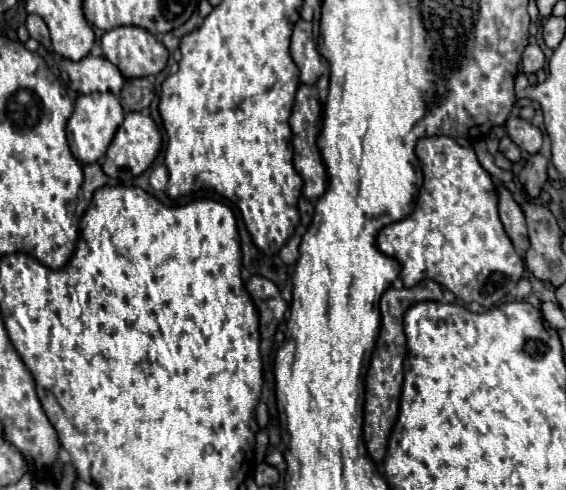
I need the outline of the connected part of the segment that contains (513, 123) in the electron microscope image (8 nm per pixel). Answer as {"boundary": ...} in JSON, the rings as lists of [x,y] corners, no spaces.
{"boundary":[[[510,117],[506,121],[506,131],[510,135],[510,139],[524,151],[538,153],[542,147],[542,133],[538,127],[534,127],[532,123],[520,119],[520,117]]]}

